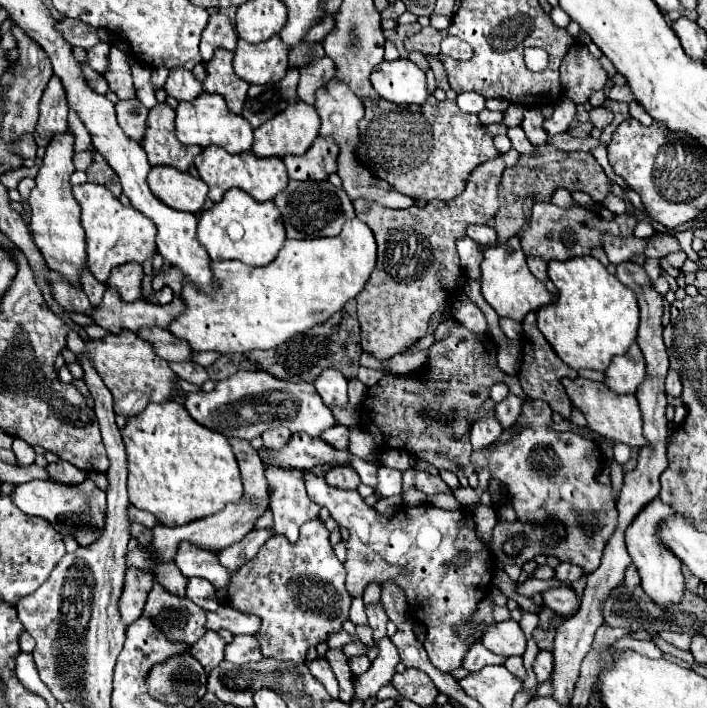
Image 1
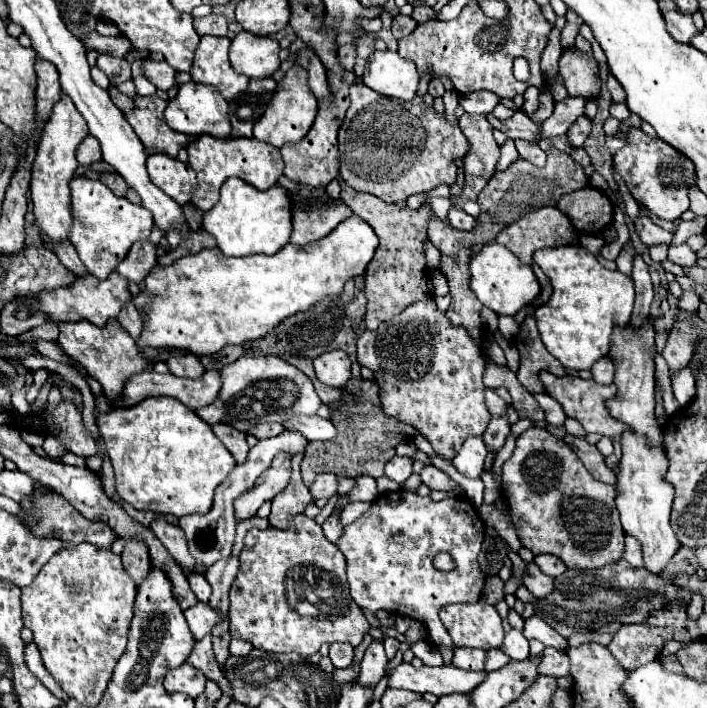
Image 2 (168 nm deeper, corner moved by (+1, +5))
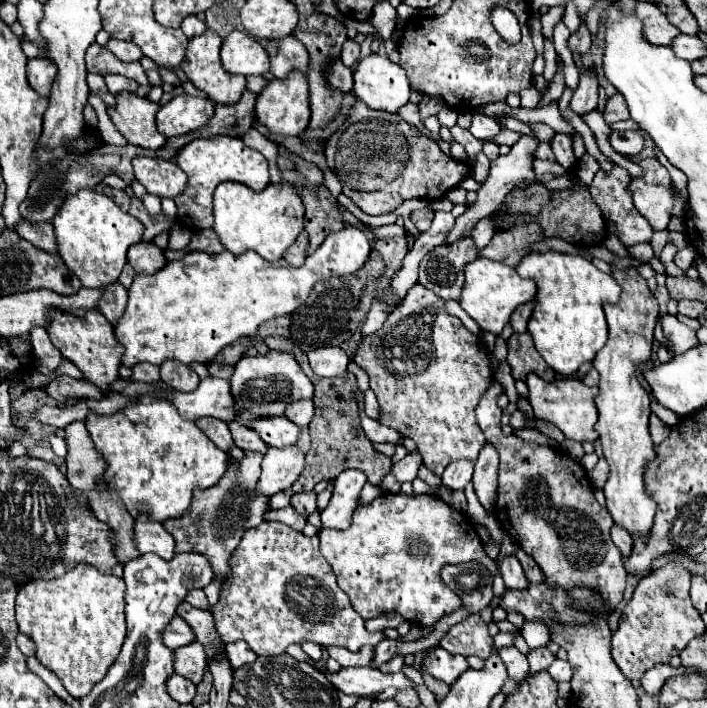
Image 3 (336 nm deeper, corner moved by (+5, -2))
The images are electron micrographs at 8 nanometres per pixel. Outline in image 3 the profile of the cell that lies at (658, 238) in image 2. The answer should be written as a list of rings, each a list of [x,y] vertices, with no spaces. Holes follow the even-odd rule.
[[[614,167],[610,173],[598,171],[590,185],[592,199],[596,201],[596,205],[600,205],[606,219],[614,219],[620,241],[626,247],[650,243],[654,235],[650,223],[636,211],[632,203],[632,195],[628,193],[628,181],[628,171]]]

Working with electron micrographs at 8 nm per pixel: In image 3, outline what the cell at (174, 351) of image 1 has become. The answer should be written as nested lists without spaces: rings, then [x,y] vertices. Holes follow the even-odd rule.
[[[112,283],[104,287],[104,297],[100,299],[100,313],[112,325],[116,325],[116,321],[120,321],[120,317],[124,315],[126,301],[128,301],[128,291],[120,283]]]

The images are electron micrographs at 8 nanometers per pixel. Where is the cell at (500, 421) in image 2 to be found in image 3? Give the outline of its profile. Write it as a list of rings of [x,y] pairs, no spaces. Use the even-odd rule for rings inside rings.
[[[486,443],[476,459],[476,469],[474,469],[474,489],[476,495],[486,511],[494,511],[496,505],[496,479],[498,479],[498,451],[492,443]]]

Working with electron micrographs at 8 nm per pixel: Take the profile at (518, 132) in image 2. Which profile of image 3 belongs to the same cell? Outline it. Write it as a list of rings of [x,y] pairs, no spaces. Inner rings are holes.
[[[474,113],[474,119],[472,119],[472,127],[470,127],[470,133],[476,137],[476,139],[494,139],[498,133],[500,133],[500,125],[492,119],[492,117],[486,117],[482,113]]]

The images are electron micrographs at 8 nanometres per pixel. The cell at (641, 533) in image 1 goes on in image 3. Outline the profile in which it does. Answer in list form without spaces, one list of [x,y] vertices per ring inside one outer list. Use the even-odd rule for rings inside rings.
[[[636,269],[612,271],[614,279],[622,287],[620,301],[616,305],[604,305],[604,313],[608,319],[608,341],[592,365],[600,373],[600,395],[596,397],[598,407],[598,423],[596,431],[600,433],[600,443],[604,449],[604,457],[610,465],[610,477],[604,485],[606,507],[616,525],[626,529],[630,535],[638,535],[646,539],[654,525],[654,515],[658,511],[658,503],[650,497],[644,487],[644,473],[648,465],[656,459],[656,449],[648,431],[650,417],[650,395],[640,385],[638,373],[640,367],[650,359],[652,339],[654,339],[654,323],[658,317],[658,303],[650,293],[644,279],[638,277]]]

